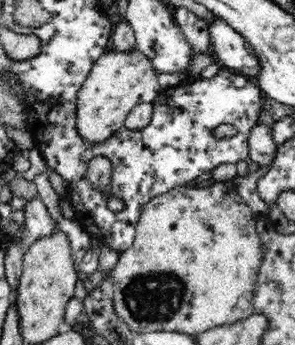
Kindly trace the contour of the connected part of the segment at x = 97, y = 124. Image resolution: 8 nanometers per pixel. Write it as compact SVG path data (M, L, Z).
M138 48L130 52L116 52L111 49L104 52L94 63L78 92L77 128L80 135L88 143L95 143L106 140L116 129L125 126L125 118L134 106L153 103L163 91L157 74L149 57Z

